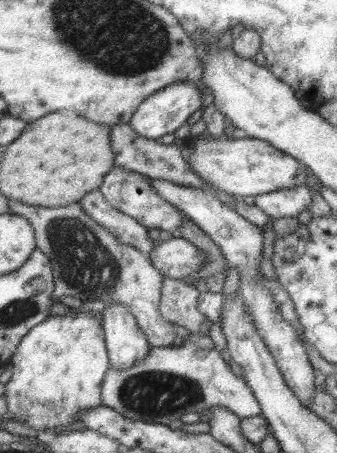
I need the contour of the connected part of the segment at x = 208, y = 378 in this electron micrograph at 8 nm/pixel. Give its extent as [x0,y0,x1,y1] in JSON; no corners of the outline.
[101,333,260,424]

